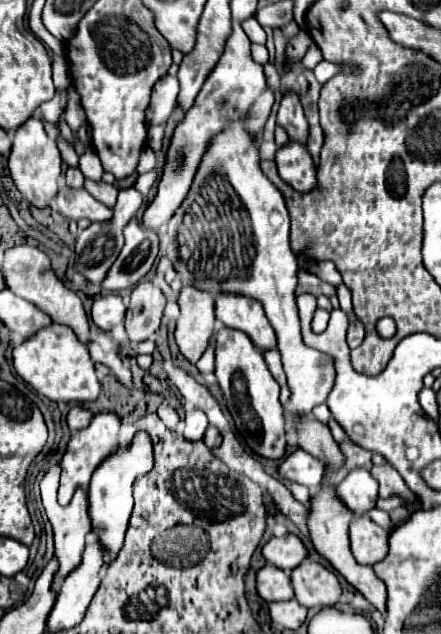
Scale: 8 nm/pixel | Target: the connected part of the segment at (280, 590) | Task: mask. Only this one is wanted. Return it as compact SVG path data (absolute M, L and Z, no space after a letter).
M269 563L257 571L257 593L267 603L289 601L295 597L295 591L291 587L291 577L285 571Z

